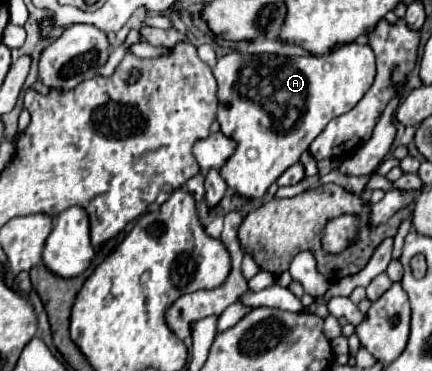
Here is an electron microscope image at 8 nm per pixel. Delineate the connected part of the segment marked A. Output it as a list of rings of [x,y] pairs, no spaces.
[[[348,43],[332,55],[320,57],[286,57],[274,53],[248,55],[248,53],[228,53],[218,59],[212,69],[218,81],[218,123],[226,137],[238,141],[238,149],[220,169],[222,177],[230,187],[236,187],[242,197],[262,197],[268,187],[294,165],[318,133],[338,115],[348,113],[372,87],[376,77],[374,51],[368,45]]]

